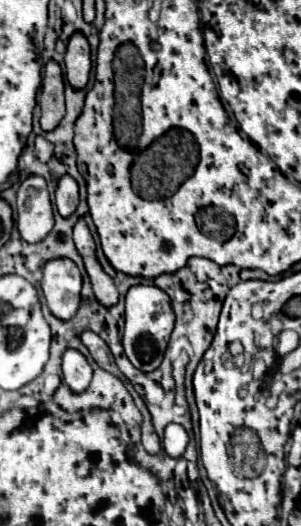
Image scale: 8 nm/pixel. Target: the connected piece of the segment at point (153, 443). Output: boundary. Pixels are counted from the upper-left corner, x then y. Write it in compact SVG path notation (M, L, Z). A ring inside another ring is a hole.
M143 413L143 425L141 425L141 431L143 431L143 447L155 455L161 451L161 441L159 441L159 435L155 433L153 429L153 423L151 423L151 415L149 413Z

